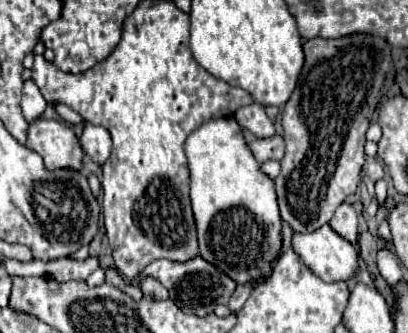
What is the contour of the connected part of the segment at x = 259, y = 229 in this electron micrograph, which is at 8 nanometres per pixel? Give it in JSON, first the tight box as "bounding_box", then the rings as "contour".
{"bounding_box":[184,117,282,289],"contour":[[[220,117],[202,123],[202,127],[190,133],[184,149],[190,167],[190,197],[198,227],[200,257],[230,275],[236,285],[250,283],[252,289],[258,287],[266,277],[270,277],[270,271],[282,251],[282,219],[274,193],[274,181],[260,171],[260,163],[254,159],[248,143],[244,141],[242,127],[234,117]]]}

